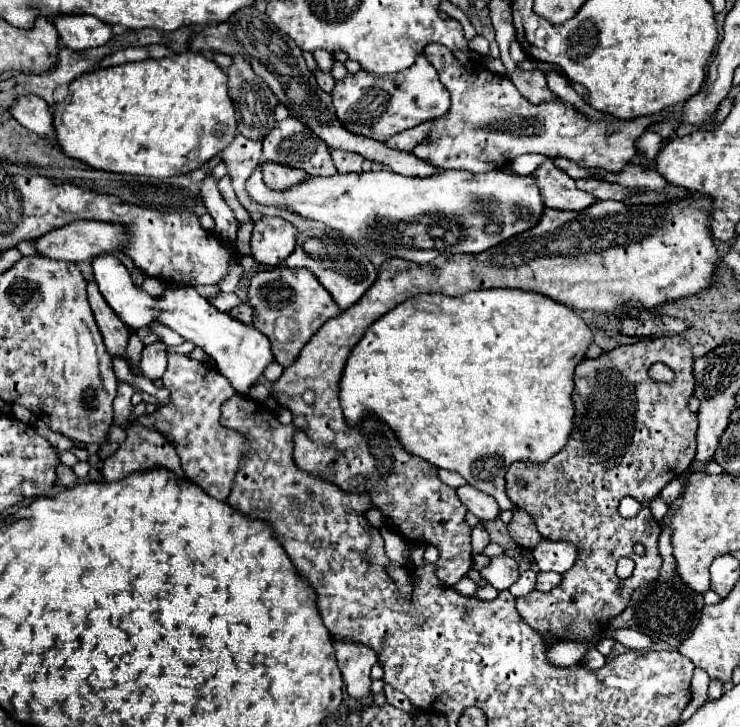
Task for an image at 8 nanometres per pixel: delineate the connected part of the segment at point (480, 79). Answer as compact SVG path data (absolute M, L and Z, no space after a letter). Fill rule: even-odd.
M438 43L426 45L424 53L430 59L430 63L438 69L438 75L440 75L440 81L444 83L444 87L450 91L452 107L444 117L440 117L434 123L430 137L424 143L416 145L412 153L442 169L466 169L472 173L486 173L486 171L494 171L494 169L508 165L512 159L516 159L520 155L542 153L542 155L552 155L552 157L566 157L570 161L582 163L584 167L604 167L606 171L620 171L630 161L630 157L636 153L634 141L652 123L656 123L656 117L640 117L640 119L632 119L632 121L612 121L612 123L598 121L598 119L586 119L570 103L566 103L562 99L542 103L542 105L532 105L518 93L518 89L514 87L514 83L510 79L488 71L478 61L460 65L456 61L456 57Z

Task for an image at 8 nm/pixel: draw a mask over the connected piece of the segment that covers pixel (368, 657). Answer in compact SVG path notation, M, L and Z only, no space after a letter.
M336 639L334 647L348 695L360 703L368 703L372 685L370 669L376 663L374 653L370 653L370 649L366 649L364 645L342 645L342 641Z

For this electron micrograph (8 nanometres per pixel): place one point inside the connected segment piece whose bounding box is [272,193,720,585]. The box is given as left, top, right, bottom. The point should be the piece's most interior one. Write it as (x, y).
(610, 255)

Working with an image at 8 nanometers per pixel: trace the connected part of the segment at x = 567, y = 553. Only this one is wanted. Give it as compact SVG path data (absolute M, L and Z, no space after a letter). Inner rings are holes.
M544 539L534 549L534 559L540 571L566 573L576 561L576 547L568 541L550 541Z

